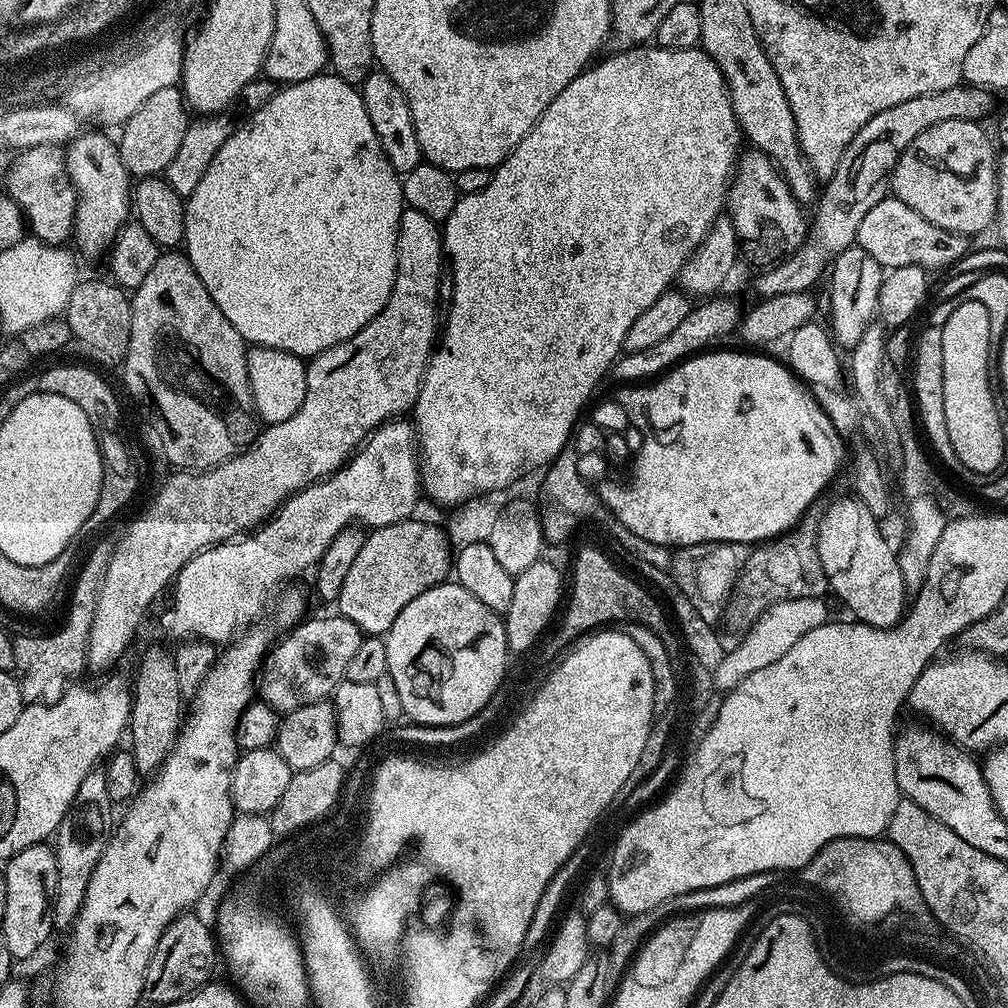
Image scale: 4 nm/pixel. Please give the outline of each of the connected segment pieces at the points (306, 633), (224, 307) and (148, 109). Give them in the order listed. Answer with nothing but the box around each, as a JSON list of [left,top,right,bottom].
[[258,614,366,714],[182,74,406,358],[118,87,190,178]]

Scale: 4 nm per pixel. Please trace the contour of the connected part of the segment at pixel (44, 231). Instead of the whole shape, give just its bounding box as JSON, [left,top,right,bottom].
[7,145,76,245]

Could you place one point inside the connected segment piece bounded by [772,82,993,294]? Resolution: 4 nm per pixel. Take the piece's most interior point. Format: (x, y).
(862, 180)

